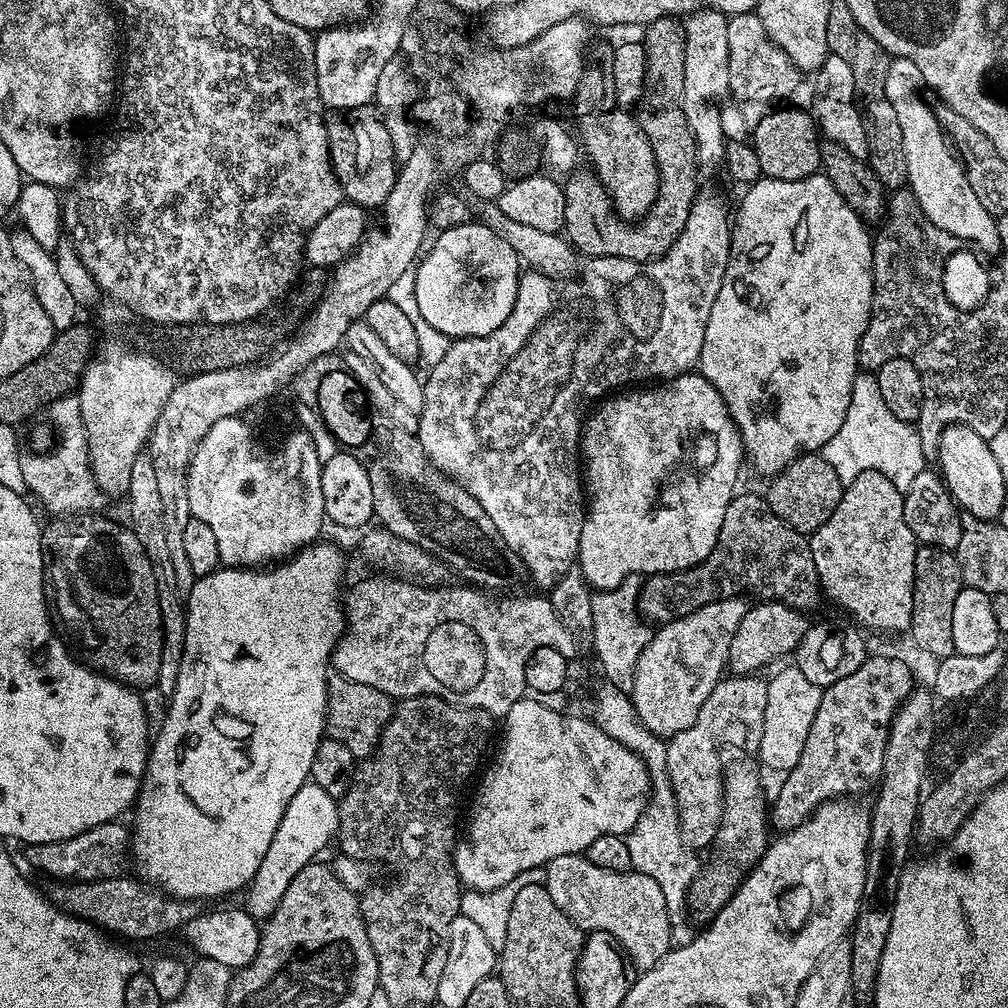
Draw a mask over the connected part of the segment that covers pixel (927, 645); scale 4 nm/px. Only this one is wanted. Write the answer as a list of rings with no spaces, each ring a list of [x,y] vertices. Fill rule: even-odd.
[[[920,546],[914,558],[914,610],[912,611],[912,627],[910,637],[924,652],[935,658],[943,658],[955,653],[954,646],[954,602],[958,599],[961,588],[965,587],[960,563],[956,560],[955,551],[947,548],[929,548]]]

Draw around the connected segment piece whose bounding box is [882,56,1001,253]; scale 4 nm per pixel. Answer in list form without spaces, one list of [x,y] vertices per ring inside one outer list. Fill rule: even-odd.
[[[901,56],[890,59],[890,70],[886,70],[886,86],[882,96],[892,103],[892,112],[896,115],[898,134],[906,150],[906,170],[908,171],[907,187],[911,188],[920,204],[923,219],[929,225],[941,228],[960,240],[969,240],[977,249],[985,248],[988,252],[999,253],[1000,235],[998,234],[997,217],[991,216],[978,202],[974,190],[967,181],[964,167],[946,139],[944,129],[936,119],[932,108],[928,109],[916,97],[912,84],[924,84],[922,70]]]

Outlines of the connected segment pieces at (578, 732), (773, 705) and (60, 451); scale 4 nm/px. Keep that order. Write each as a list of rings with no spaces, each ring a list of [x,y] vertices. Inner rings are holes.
[[[539,699],[514,702],[502,718],[504,741],[496,761],[483,769],[472,800],[468,840],[461,839],[452,861],[461,885],[474,892],[489,892],[518,874],[544,868],[554,858],[587,853],[590,842],[602,834],[627,837],[648,805],[650,778],[642,758],[606,734],[591,719],[555,712]]]
[[[788,666],[770,676],[766,690],[766,718],[762,722],[762,734],[758,737],[758,760],[765,769],[768,767],[772,772],[787,774],[791,768],[798,766],[798,757],[802,754],[802,746],[806,746],[814,714],[818,714],[821,691],[795,666]]]
[[[76,394],[64,396],[47,405],[46,413],[52,419],[54,443],[47,450],[34,450],[21,455],[20,466],[25,489],[36,495],[35,503],[45,508],[48,514],[96,514],[106,503],[106,497],[94,482],[94,474],[90,466],[88,439],[80,413],[80,397]],[[56,427],[56,432],[55,428]],[[56,440],[56,445],[55,444]],[[48,451],[49,452],[44,452]]]

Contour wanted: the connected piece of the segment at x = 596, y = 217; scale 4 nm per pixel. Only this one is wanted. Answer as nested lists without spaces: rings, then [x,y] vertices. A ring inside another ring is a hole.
[[[665,18],[647,25],[645,32],[648,33],[642,37],[642,43],[646,54],[646,82],[640,103],[634,109],[634,115],[650,142],[650,150],[654,150],[656,155],[658,174],[660,175],[658,194],[654,198],[651,210],[639,222],[629,222],[616,215],[608,191],[601,184],[600,177],[596,175],[595,171],[576,172],[569,178],[568,184],[566,180],[563,190],[568,202],[564,211],[563,231],[569,241],[575,242],[580,248],[584,247],[588,258],[613,256],[614,258],[626,258],[641,262],[656,260],[662,254],[666,254],[666,250],[670,250],[670,246],[674,246],[674,242],[678,242],[678,234],[682,234],[698,195],[698,187],[696,188],[696,168],[698,169],[696,139],[684,113],[684,87],[686,86],[684,26],[679,19]]]

